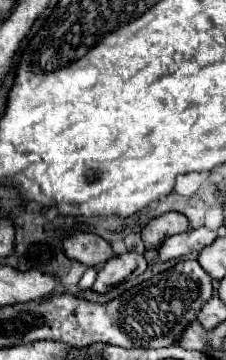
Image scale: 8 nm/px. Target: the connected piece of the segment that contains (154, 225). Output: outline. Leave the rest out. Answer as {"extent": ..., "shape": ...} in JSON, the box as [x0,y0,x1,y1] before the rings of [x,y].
{"extent":[142,213,190,249],"shape":[[[164,213],[156,219],[152,219],[144,229],[142,229],[142,241],[146,249],[160,249],[166,237],[172,237],[176,233],[184,233],[190,229],[190,221],[182,213]]]}

